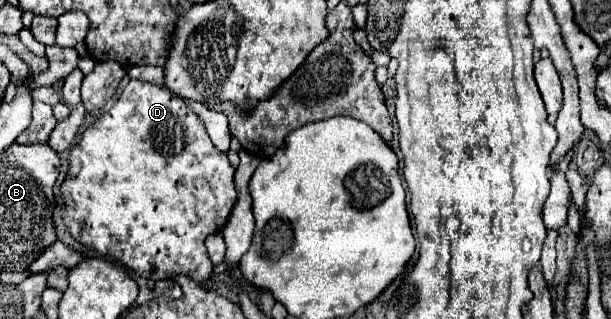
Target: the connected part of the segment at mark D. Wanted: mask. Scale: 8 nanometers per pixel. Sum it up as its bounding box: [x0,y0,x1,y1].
[61,79,237,283]

